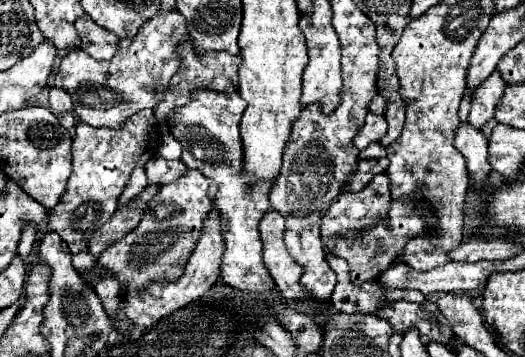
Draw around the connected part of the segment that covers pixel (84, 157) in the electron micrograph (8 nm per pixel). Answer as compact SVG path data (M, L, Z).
M152 109L130 115L118 129L92 127L78 121L72 139L72 173L64 195L50 211L44 233L58 233L72 255L88 249L90 235L98 231L118 207L118 199L134 167L144 167L156 155L156 137L158 121Z

